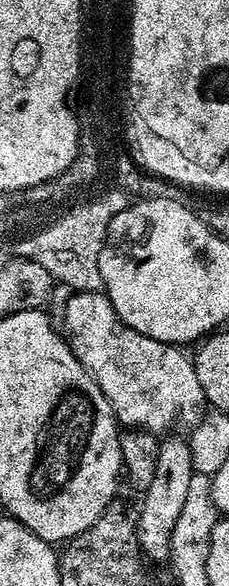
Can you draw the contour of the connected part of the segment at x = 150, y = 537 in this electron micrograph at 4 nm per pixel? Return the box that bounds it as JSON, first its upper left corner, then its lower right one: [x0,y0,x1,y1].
[136,438,192,560]

